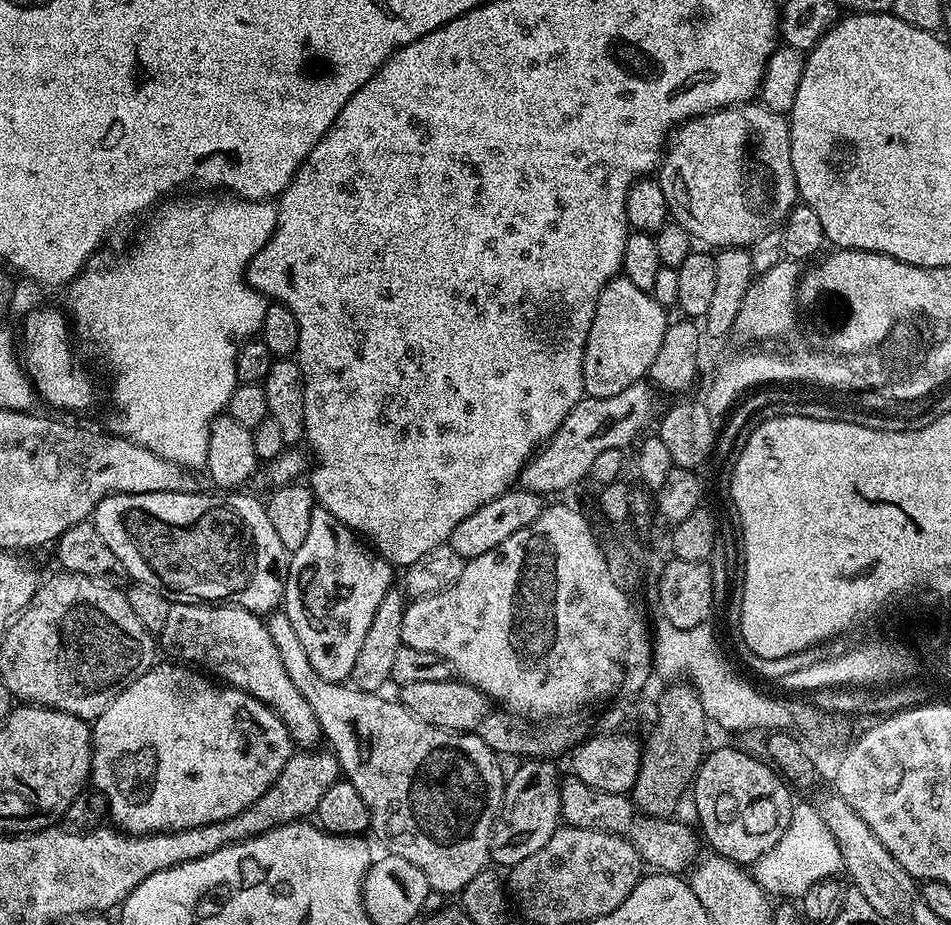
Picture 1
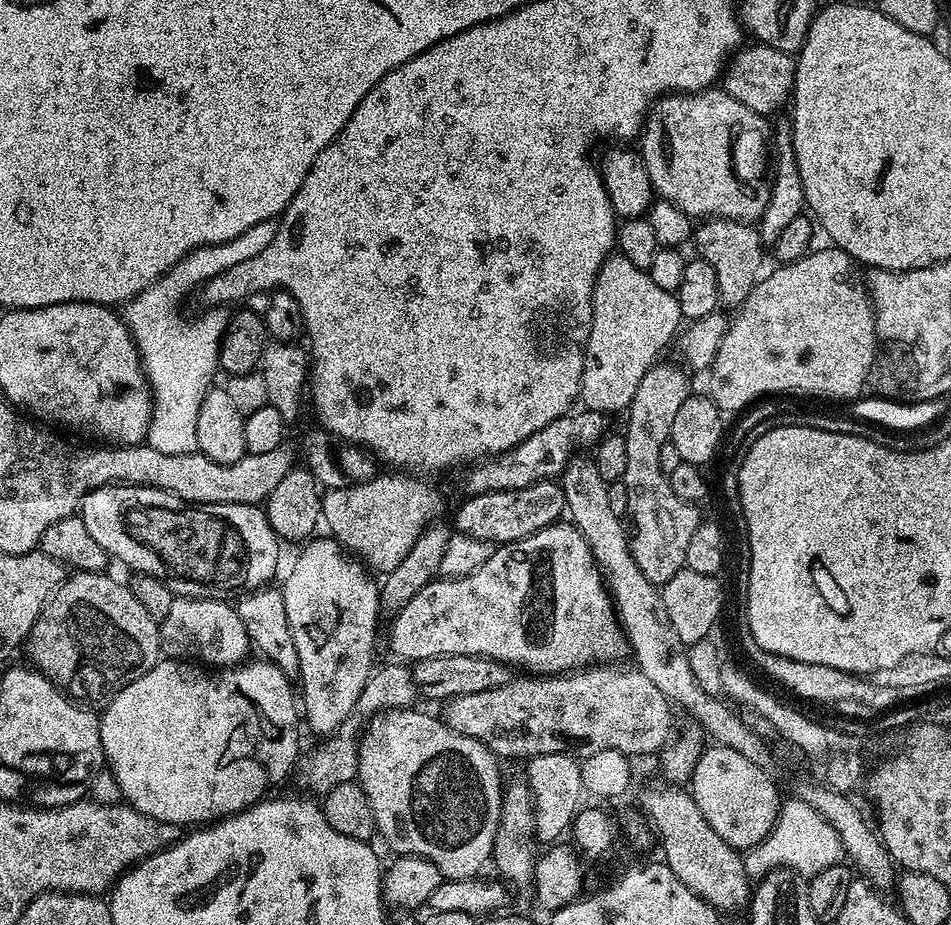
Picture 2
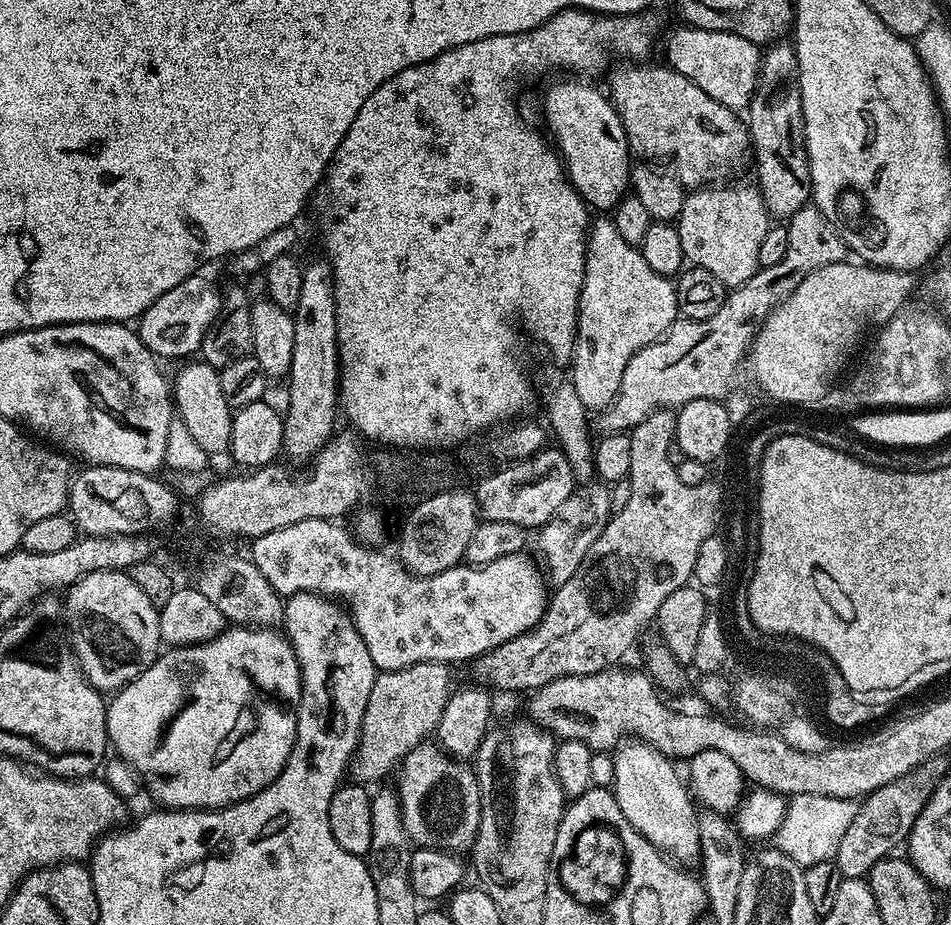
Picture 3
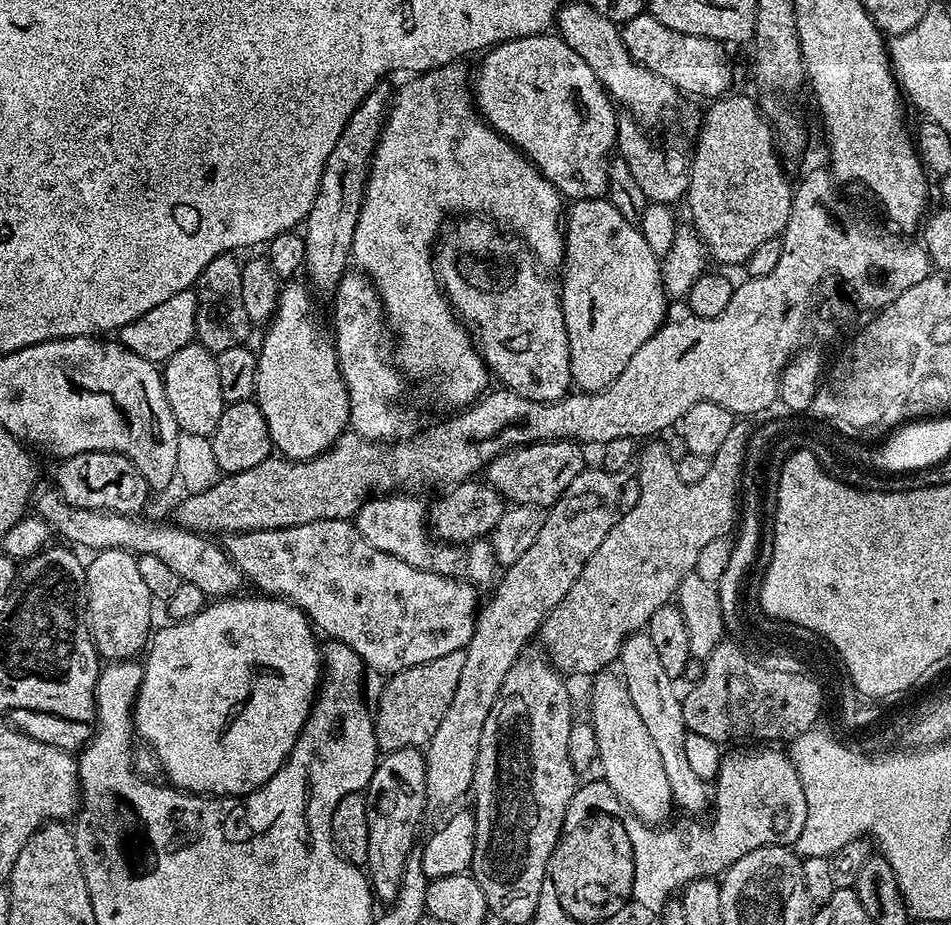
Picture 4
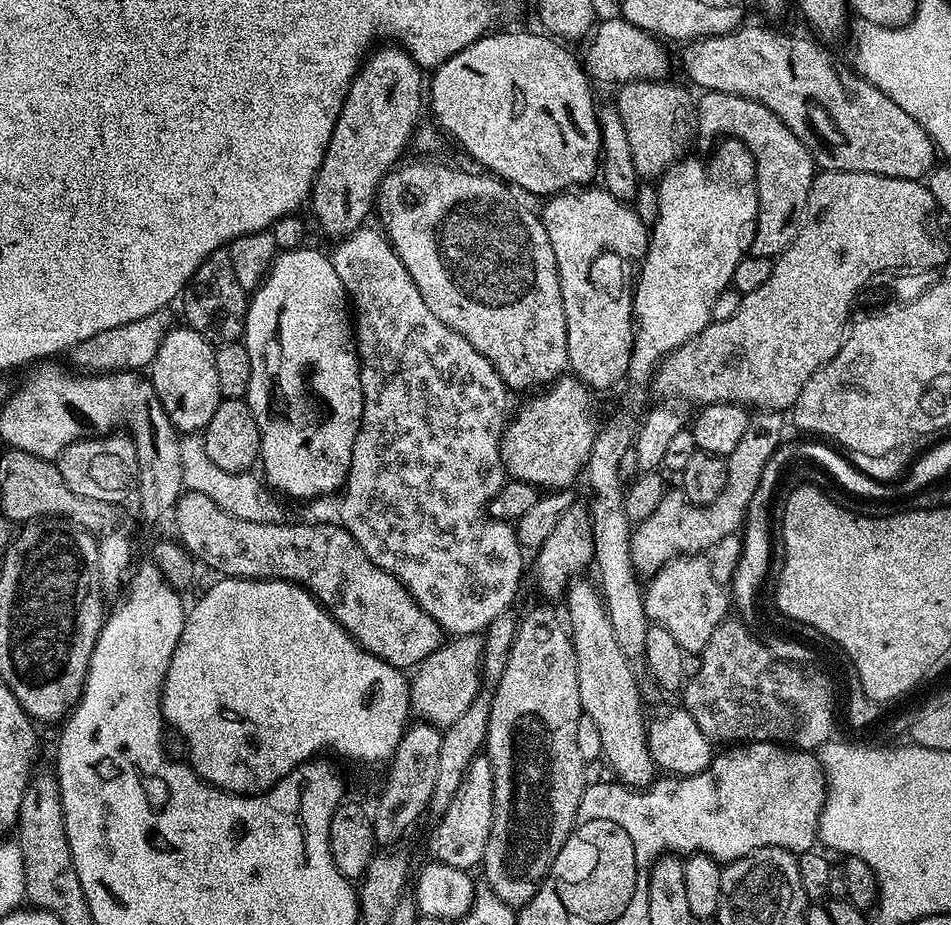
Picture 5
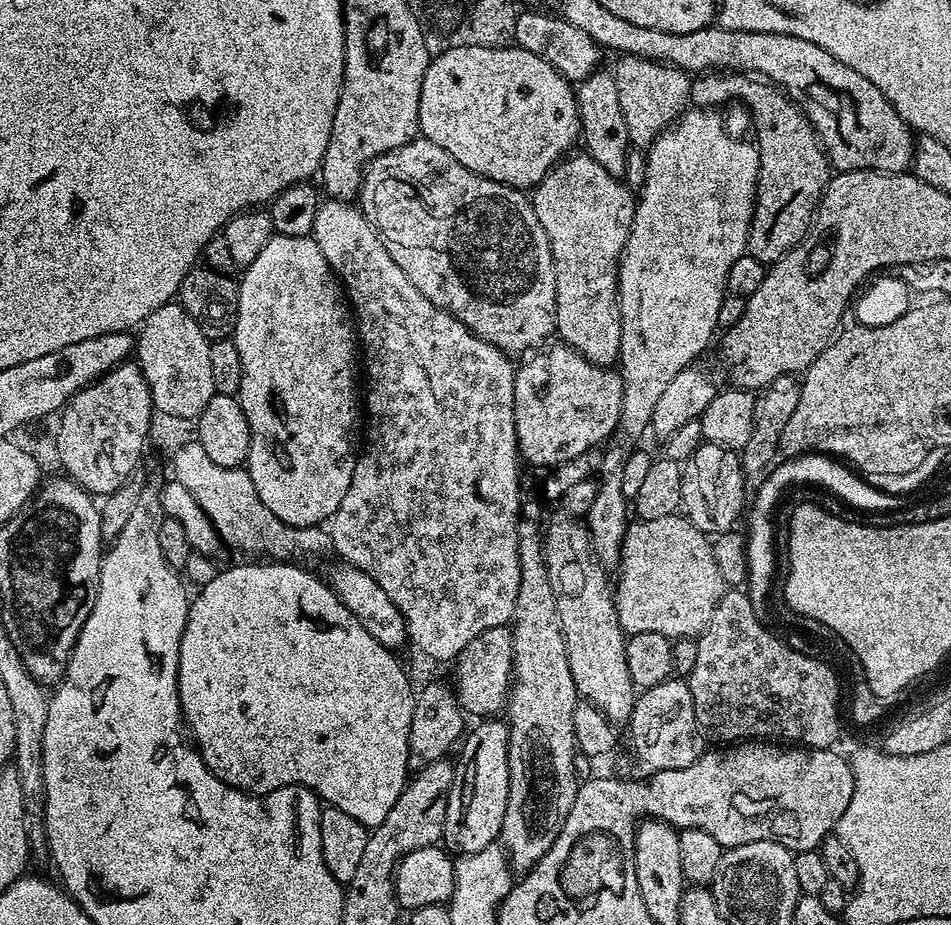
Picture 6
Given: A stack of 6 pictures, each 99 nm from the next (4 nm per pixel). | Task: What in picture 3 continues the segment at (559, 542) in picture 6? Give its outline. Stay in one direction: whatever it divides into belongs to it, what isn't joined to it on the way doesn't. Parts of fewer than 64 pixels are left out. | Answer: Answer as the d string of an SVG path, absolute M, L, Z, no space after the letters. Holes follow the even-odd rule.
M624 742L615 749L612 756L614 778L611 787L626 822L638 830L653 846L667 854L673 861L699 861L700 835L698 834L698 815L689 787L676 773L676 768L669 757L663 756L651 744L643 742Z

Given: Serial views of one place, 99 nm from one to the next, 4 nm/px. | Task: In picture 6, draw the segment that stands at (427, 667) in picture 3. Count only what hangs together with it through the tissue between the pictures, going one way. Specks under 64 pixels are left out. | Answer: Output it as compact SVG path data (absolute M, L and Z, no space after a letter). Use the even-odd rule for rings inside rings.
M494 626L494 630L486 630L466 646L454 661L456 667L456 684L454 691L461 708L469 717L492 718L505 711L508 693L512 687L512 629L508 626Z

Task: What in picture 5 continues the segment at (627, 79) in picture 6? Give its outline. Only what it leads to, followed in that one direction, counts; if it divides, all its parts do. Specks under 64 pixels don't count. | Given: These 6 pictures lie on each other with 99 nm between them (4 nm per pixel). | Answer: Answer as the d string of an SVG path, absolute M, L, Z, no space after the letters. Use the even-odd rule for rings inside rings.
M629 80L619 85L620 92L614 107L622 118L626 139L630 142L630 155L634 158L634 170L641 178L659 178L685 155L688 135L694 128L690 117L694 112L694 96L680 84L668 84L663 80Z

